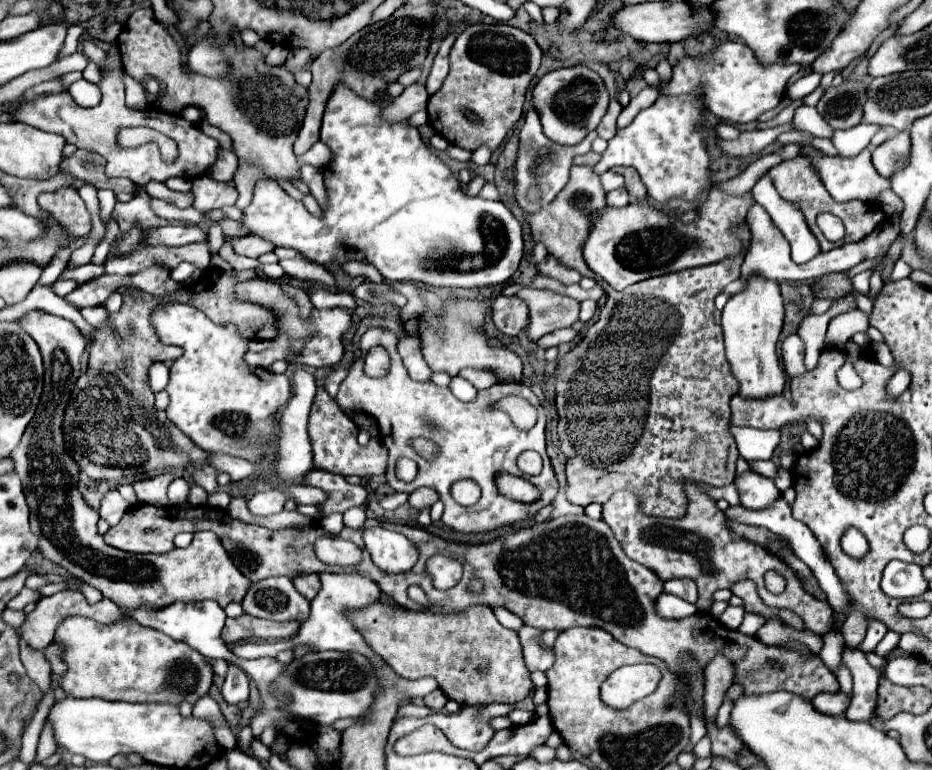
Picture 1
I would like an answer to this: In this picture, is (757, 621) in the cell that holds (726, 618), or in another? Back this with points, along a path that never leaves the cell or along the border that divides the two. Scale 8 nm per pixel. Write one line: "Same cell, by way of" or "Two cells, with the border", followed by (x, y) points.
Two cells, with the border (739, 629), (739, 626), (743, 621), (746, 611)

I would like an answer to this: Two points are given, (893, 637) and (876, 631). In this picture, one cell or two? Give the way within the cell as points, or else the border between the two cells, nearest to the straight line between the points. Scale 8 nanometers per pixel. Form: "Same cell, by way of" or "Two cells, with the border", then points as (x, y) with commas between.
Two cells, with the border (875, 653), (875, 648), (877, 648), (877, 644), (879, 644), (879, 642), (881, 642), (881, 640), (885, 638), (887, 632), (889, 631)

